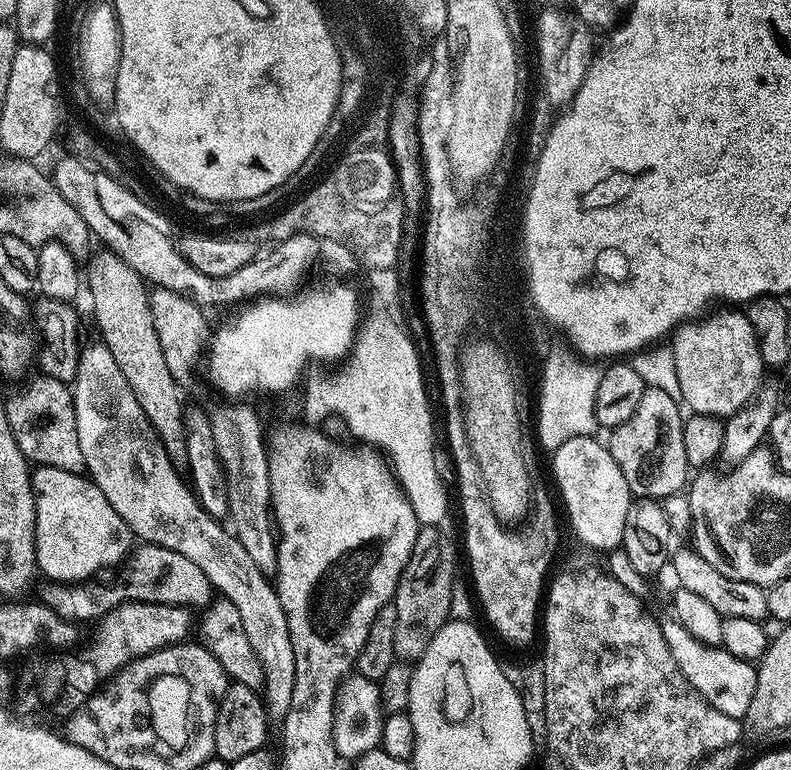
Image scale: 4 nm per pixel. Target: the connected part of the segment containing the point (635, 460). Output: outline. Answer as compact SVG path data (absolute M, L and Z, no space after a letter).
M645 387L642 402L638 402L638 410L634 410L634 414L630 414L630 418L626 418L622 426L611 429L609 436L612 437L606 444L606 451L614 458L614 462L618 462L618 470L622 470L622 478L626 478L633 497L660 502L670 494L685 491L690 480L686 449L682 442L685 419L681 405L670 398L670 394L666 394L663 390Z

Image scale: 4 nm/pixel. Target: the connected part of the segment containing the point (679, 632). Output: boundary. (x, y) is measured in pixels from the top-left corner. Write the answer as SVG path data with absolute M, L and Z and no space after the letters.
M673 615L662 616L659 621L666 646L670 648L675 664L692 688L716 710L721 710L722 714L745 719L757 685L755 665L751 661L734 657L722 646L699 642Z

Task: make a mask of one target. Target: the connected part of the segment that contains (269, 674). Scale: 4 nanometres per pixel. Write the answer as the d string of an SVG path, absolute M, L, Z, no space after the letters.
M94 390L82 402L82 394L78 394L78 404L74 404L74 414L78 422L78 443L82 449L84 472L106 494L110 506L122 514L122 518L132 528L133 533L141 541L157 544L166 550L178 550L178 554L190 558L202 569L202 574L210 578L213 589L223 599L234 602L238 614L242 614L242 630L246 630L246 638L250 638L250 646L254 646L254 654L258 654L260 665L264 670L264 687L262 698L266 703L269 717L283 718L290 710L290 698L294 694L294 646L290 642L290 626L286 622L286 614L282 610L282 602L278 598L273 581L250 559L246 546L238 542L238 538L221 521L215 520L200 504L195 492L186 483L185 477L176 473L177 465L168 456L168 451L150 426L146 414L142 414L142 406L132 396L132 392L118 392L114 398L108 394L102 402L96 400Z

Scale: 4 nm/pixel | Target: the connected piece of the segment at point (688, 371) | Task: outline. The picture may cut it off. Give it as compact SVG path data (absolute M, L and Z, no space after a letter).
M740 310L720 311L724 312L718 313L717 316L707 315L697 322L681 324L671 337L673 340L670 343L670 349L673 354L675 369L678 372L683 407L692 414L727 418L733 416L740 408L747 407L756 399L765 383L766 367L762 354L759 353L758 338L755 337L754 326L748 321L747 315Z

